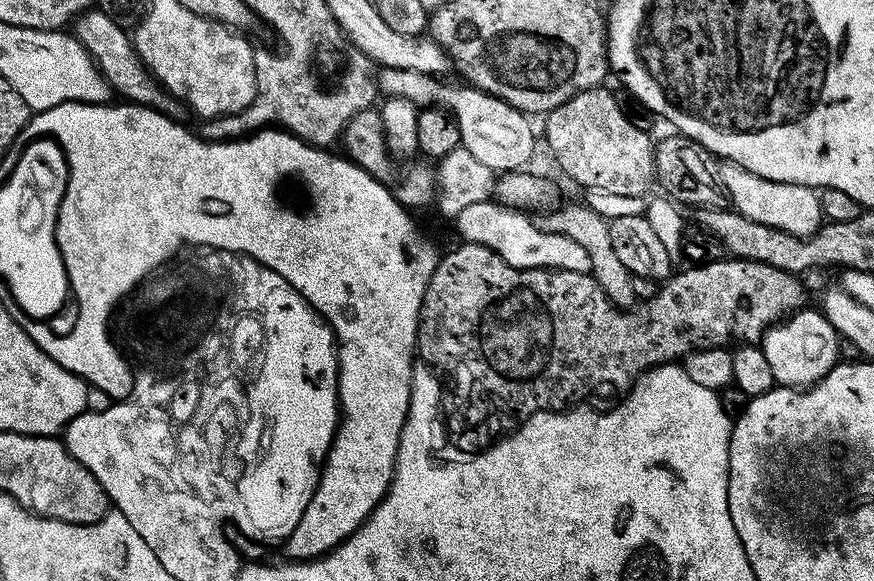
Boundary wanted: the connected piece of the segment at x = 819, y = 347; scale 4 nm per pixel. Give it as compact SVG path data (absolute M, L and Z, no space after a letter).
M811 306L773 324L764 334L762 349L777 385L807 389L816 384L841 359L841 337L820 310Z

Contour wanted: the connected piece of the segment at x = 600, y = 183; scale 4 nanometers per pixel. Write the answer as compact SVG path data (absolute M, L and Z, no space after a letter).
M607 87L591 88L574 94L562 106L547 113L544 120L544 136L556 164L576 184L584 188L597 188L612 196L640 196L656 180L656 146L653 137L638 130L622 110L617 93L607 92Z

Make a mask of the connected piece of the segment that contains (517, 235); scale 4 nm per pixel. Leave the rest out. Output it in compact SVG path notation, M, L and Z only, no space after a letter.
M491 198L468 206L458 214L454 226L460 231L461 241L486 246L515 268L557 268L591 273L590 254L586 254L574 238L566 238L551 230L543 232L528 216L531 215L527 211L508 208Z

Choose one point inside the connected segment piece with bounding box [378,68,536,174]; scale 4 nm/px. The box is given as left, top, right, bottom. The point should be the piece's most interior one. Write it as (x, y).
(499, 136)

